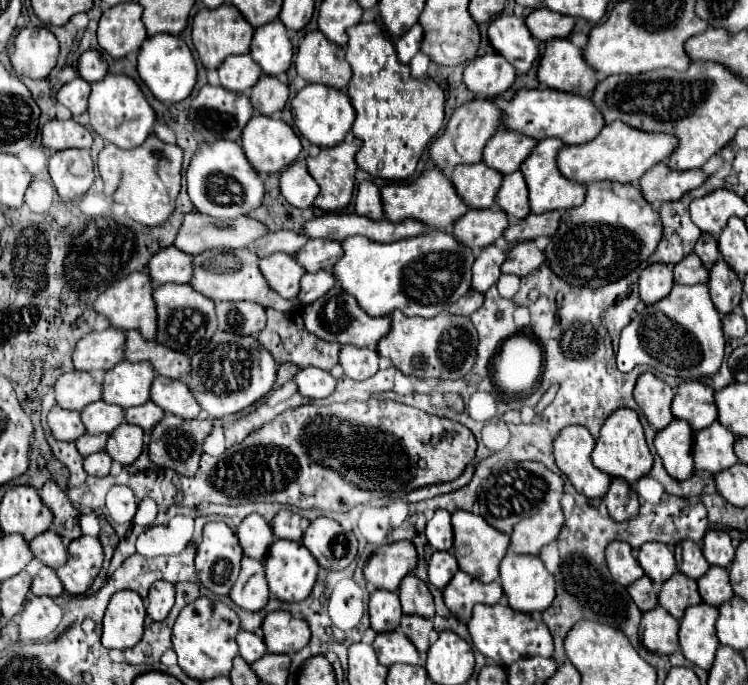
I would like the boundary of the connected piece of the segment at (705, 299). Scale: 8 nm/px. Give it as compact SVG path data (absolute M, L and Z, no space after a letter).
M676 284L666 296L666 300L660 300L658 304L646 306L624 330L620 336L620 350L616 356L618 368L622 372L630 372L638 364L648 364L656 368L662 374L668 376L680 376L684 380L698 380L704 376L714 376L720 370L724 358L724 336L722 336L722 322L720 314L714 308L706 284L694 284L694 286L682 286Z

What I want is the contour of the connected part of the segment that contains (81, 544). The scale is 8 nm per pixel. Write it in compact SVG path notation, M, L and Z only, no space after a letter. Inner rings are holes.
M80 536L70 542L68 554L66 566L58 568L56 574L70 594L80 596L98 576L104 562L104 548L98 536Z

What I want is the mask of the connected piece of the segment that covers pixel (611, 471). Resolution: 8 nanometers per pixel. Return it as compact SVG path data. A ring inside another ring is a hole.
M620 408L614 414L608 416L600 430L600 438L596 440L596 446L592 450L592 462L598 470L606 472L614 478L624 478L630 486L634 486L642 476L646 476L652 468L652 454L644 440L644 430L638 420L638 414L630 408Z

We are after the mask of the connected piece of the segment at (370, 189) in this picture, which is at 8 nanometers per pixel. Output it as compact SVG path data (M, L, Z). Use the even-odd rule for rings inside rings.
M364 180L358 184L358 194L356 194L356 212L362 216L370 216L372 220L382 220L384 218L384 206L380 198L380 188Z

